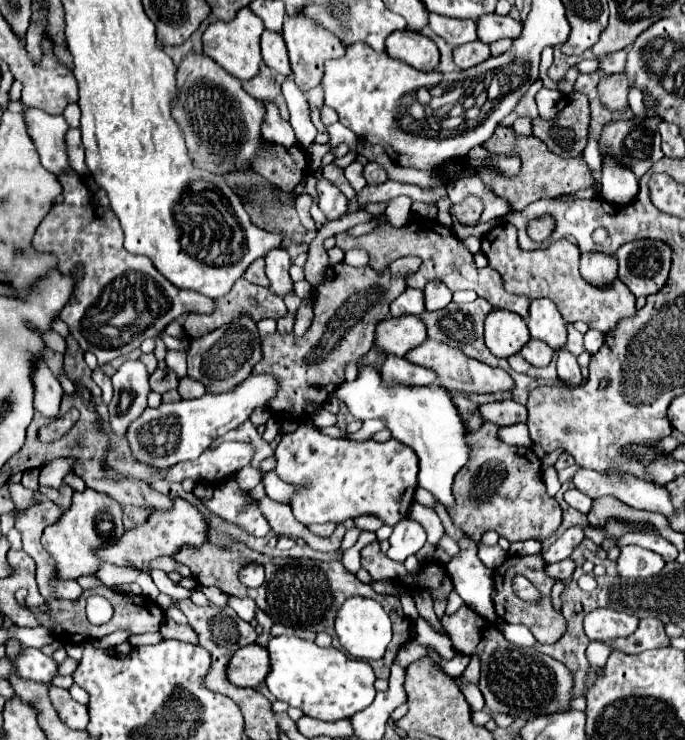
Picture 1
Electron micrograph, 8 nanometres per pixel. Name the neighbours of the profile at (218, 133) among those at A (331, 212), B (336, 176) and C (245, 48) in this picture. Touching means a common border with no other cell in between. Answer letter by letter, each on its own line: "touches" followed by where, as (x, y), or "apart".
A: apart
B: apart
C: touches (220, 65)

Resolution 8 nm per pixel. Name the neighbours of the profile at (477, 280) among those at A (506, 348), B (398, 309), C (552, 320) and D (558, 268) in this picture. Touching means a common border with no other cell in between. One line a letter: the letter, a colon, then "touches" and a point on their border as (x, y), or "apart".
A: touches (511, 311)
B: touches (415, 288)
C: touches (528, 311)
D: touches (504, 286)

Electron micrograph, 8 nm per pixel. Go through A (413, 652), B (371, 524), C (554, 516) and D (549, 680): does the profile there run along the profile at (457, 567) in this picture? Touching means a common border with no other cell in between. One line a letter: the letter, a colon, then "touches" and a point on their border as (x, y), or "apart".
A: apart
B: apart
C: touches (471, 536)
D: touches (480, 615)

